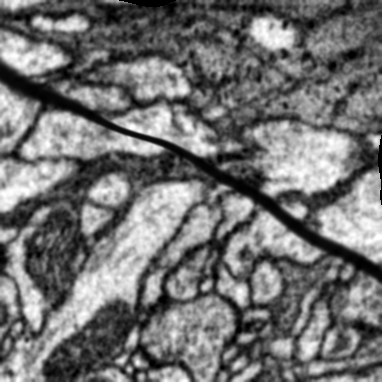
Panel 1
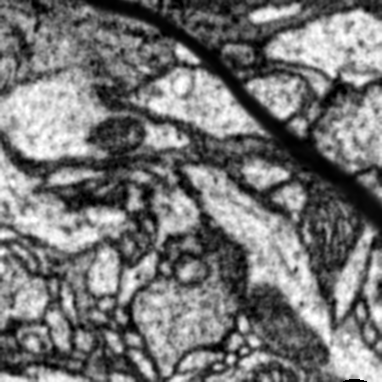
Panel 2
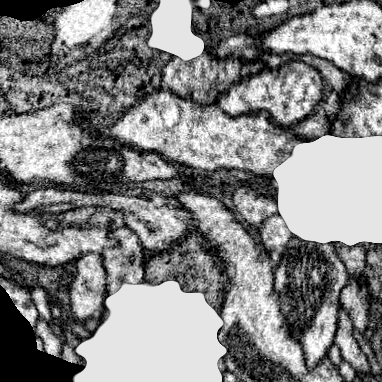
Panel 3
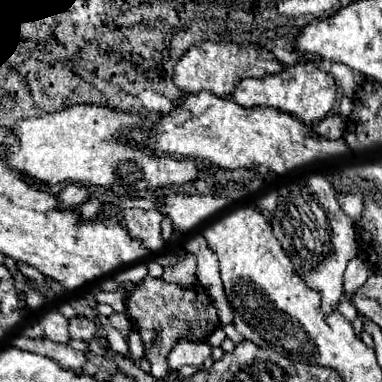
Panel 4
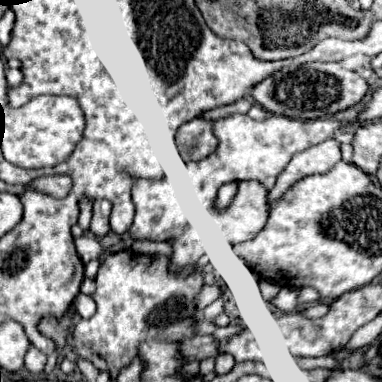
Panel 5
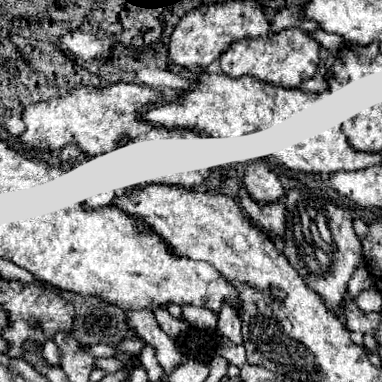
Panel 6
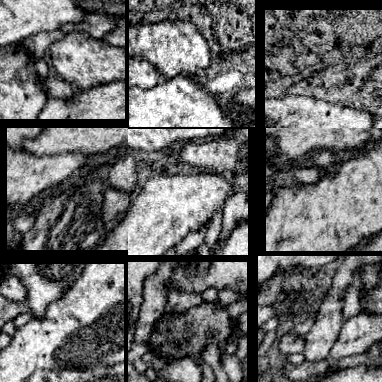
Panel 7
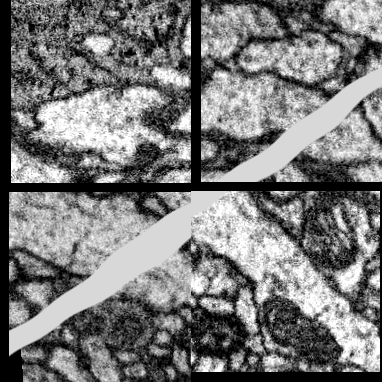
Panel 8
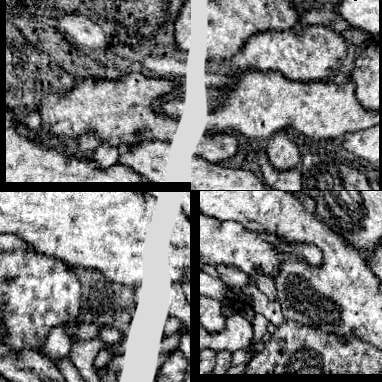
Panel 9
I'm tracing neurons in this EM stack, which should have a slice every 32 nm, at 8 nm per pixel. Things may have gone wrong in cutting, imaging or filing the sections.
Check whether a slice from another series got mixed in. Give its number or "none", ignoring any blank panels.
5

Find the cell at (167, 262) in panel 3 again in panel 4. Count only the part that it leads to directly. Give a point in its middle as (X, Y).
(176, 313)

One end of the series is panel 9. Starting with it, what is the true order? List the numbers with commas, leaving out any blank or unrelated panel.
9, 6, 8, 7, 4, 1, 2, 3

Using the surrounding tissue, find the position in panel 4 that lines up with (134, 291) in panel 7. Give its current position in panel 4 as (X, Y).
(228, 266)

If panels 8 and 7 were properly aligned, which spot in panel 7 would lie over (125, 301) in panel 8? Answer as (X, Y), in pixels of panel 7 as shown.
(295, 275)

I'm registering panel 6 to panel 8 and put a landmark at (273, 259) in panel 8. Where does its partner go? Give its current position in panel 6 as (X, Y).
(255, 267)

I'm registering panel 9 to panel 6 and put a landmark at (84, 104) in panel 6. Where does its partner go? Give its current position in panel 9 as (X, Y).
(93, 94)

